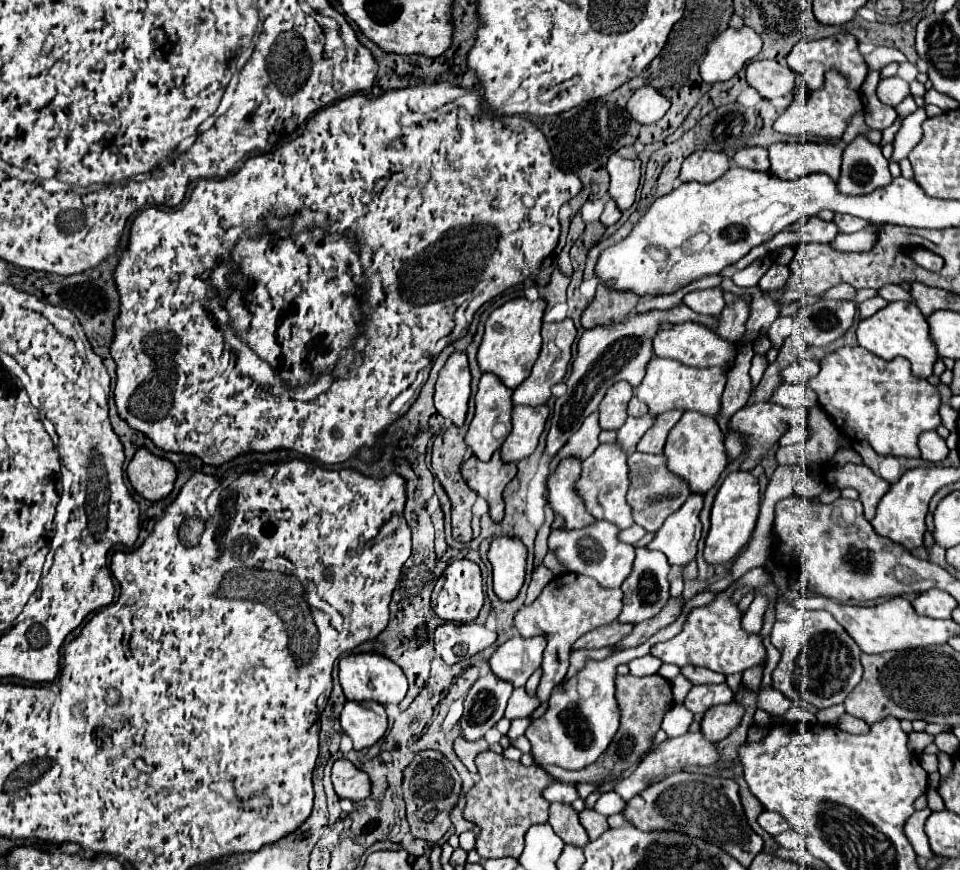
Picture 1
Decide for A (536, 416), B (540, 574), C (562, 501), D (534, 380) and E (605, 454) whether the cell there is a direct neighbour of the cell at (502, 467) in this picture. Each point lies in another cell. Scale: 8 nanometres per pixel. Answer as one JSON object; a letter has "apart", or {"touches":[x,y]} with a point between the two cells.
{"A":{"touches":[503,458]},"B":"apart","C":"apart","D":"apart","E":"apart"}

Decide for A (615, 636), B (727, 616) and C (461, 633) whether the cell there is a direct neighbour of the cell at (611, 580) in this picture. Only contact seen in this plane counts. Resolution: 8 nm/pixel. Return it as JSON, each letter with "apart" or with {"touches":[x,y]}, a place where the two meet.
{"A":"apart","B":"apart","C":"apart"}

